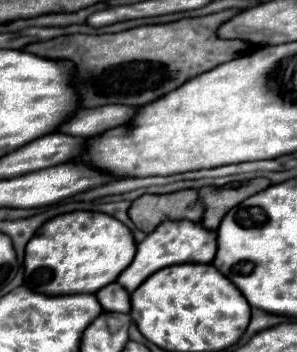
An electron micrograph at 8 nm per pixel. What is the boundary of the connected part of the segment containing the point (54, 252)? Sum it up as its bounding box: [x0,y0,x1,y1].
[24,212,136,294]

